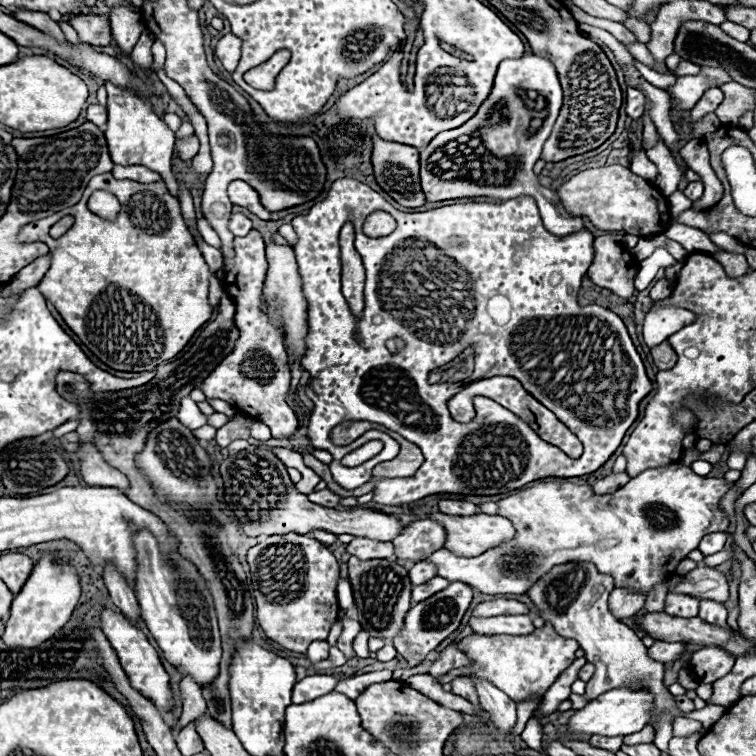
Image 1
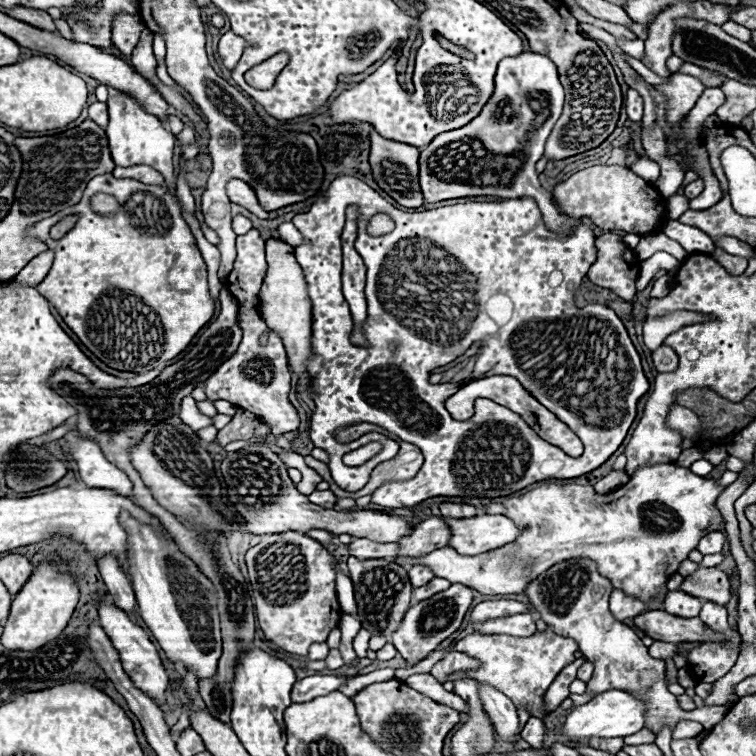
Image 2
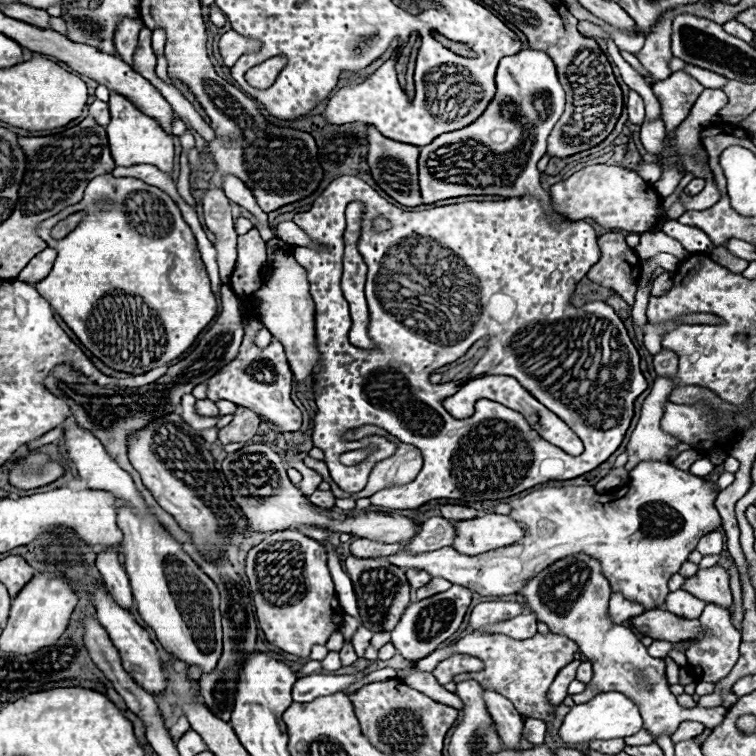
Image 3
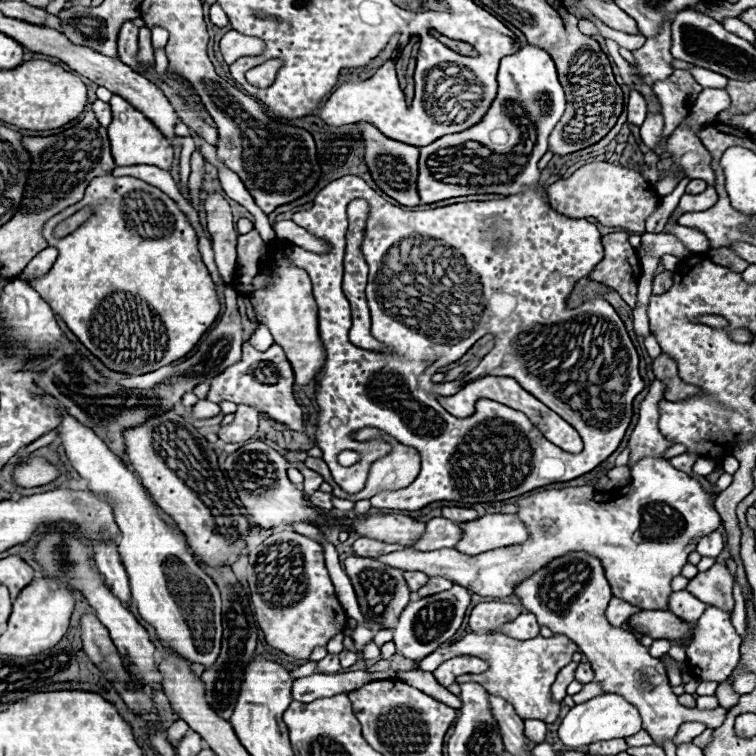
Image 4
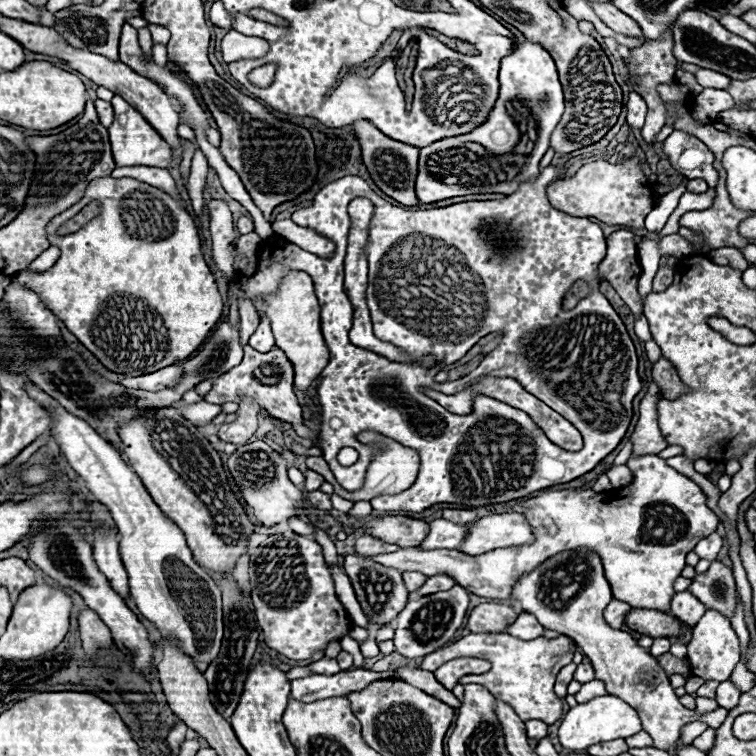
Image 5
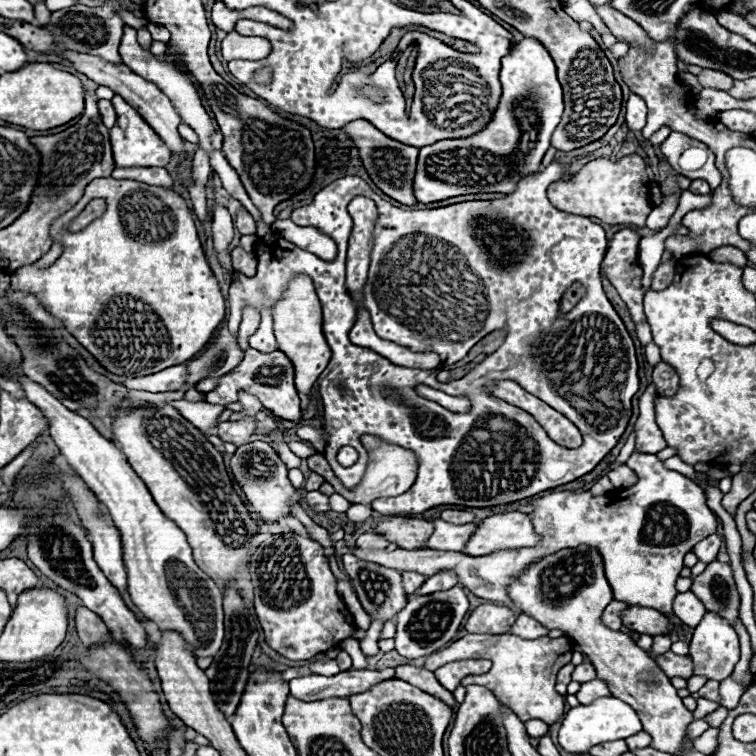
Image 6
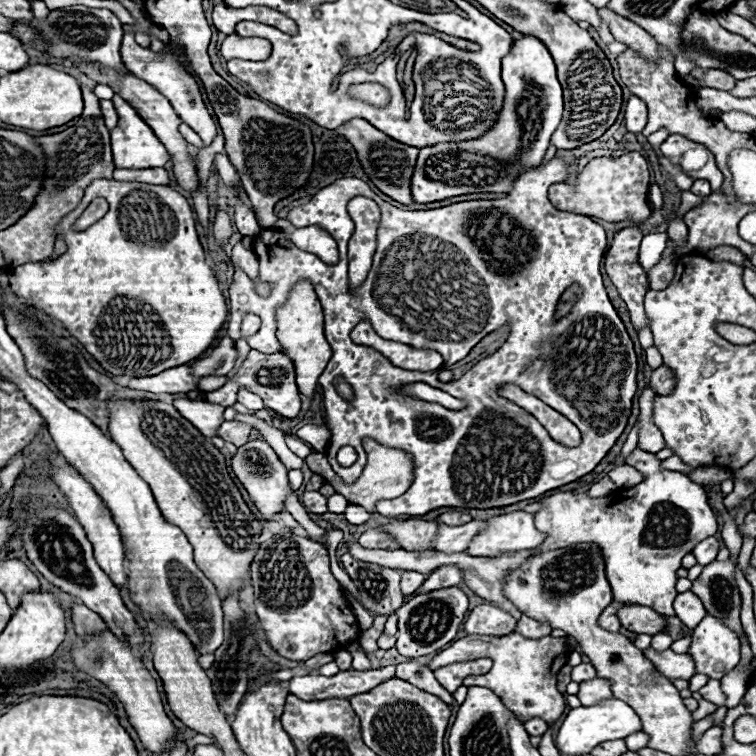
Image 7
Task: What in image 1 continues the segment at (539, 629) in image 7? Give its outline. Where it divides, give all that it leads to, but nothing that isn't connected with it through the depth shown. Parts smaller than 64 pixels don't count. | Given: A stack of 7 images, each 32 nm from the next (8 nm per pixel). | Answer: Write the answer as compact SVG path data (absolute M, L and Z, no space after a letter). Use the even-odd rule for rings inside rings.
M530 614L520 616L494 616L494 618L470 618L470 626L478 634L512 634L512 636L528 636L534 632L534 624Z

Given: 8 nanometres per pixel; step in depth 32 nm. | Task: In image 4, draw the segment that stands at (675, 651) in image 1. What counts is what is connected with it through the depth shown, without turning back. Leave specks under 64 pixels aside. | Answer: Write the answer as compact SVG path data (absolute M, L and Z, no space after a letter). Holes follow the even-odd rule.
M658 638L658 640L654 640L654 644L650 646L650 654L652 654L654 658L660 658L660 656L668 654L670 646L672 646L672 644L670 644L668 640L664 640L664 638Z

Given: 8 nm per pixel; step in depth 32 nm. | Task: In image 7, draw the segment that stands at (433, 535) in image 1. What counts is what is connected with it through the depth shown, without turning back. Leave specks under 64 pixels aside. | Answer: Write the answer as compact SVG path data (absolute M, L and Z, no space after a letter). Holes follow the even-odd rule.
M472 520L464 526L446 526L438 522L438 534L434 538L434 546L440 552L454 554L454 552L466 552L466 548L472 544L474 536L486 528L486 520Z

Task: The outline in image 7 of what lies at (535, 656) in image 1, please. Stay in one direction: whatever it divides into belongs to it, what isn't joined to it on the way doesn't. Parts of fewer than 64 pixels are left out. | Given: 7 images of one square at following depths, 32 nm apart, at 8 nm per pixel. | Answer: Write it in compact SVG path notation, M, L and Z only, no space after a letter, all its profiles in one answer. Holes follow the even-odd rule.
M510 634L510 636L466 636L452 646L444 648L440 654L432 658L428 664L432 670L442 668L446 664L462 662L462 660L474 660L474 658L492 658L494 666L488 674L482 676L468 676L464 680L464 686L486 686L492 692L496 692L502 702L516 712L522 720L530 720L534 716L544 718L546 722L558 720L564 712L566 700L564 694L556 688L556 674L567 663L571 651L566 650L564 638L526 638L522 634Z

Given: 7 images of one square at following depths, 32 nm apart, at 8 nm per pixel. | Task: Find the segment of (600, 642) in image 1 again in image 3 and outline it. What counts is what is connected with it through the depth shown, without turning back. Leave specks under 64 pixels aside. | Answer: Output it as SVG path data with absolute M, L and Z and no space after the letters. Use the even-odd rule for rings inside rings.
M578 554L556 560L548 568L544 568L538 576L528 580L520 594L526 600L526 608L538 616L538 622L544 622L550 632L568 636L580 648L580 652L592 662L594 684L598 690L612 690L630 696L642 712L644 728L658 740L662 734L672 736L680 722L696 720L706 728L714 728L722 724L726 716L726 708L682 708L676 702L676 696L670 692L666 680L664 660L652 658L646 652L646 646L638 640L638 636L624 626L612 624L608 618L608 600L610 600L610 584L602 576L598 560Z

